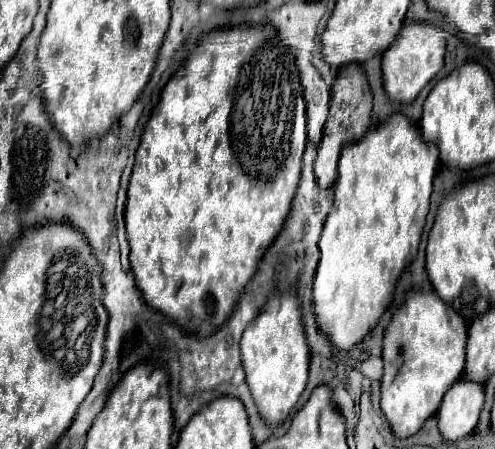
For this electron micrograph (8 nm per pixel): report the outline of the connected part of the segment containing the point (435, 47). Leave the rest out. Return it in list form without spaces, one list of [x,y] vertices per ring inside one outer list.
[[[405,23],[393,45],[383,53],[383,87],[391,101],[413,103],[421,89],[439,73],[445,57],[443,29],[427,23]]]

